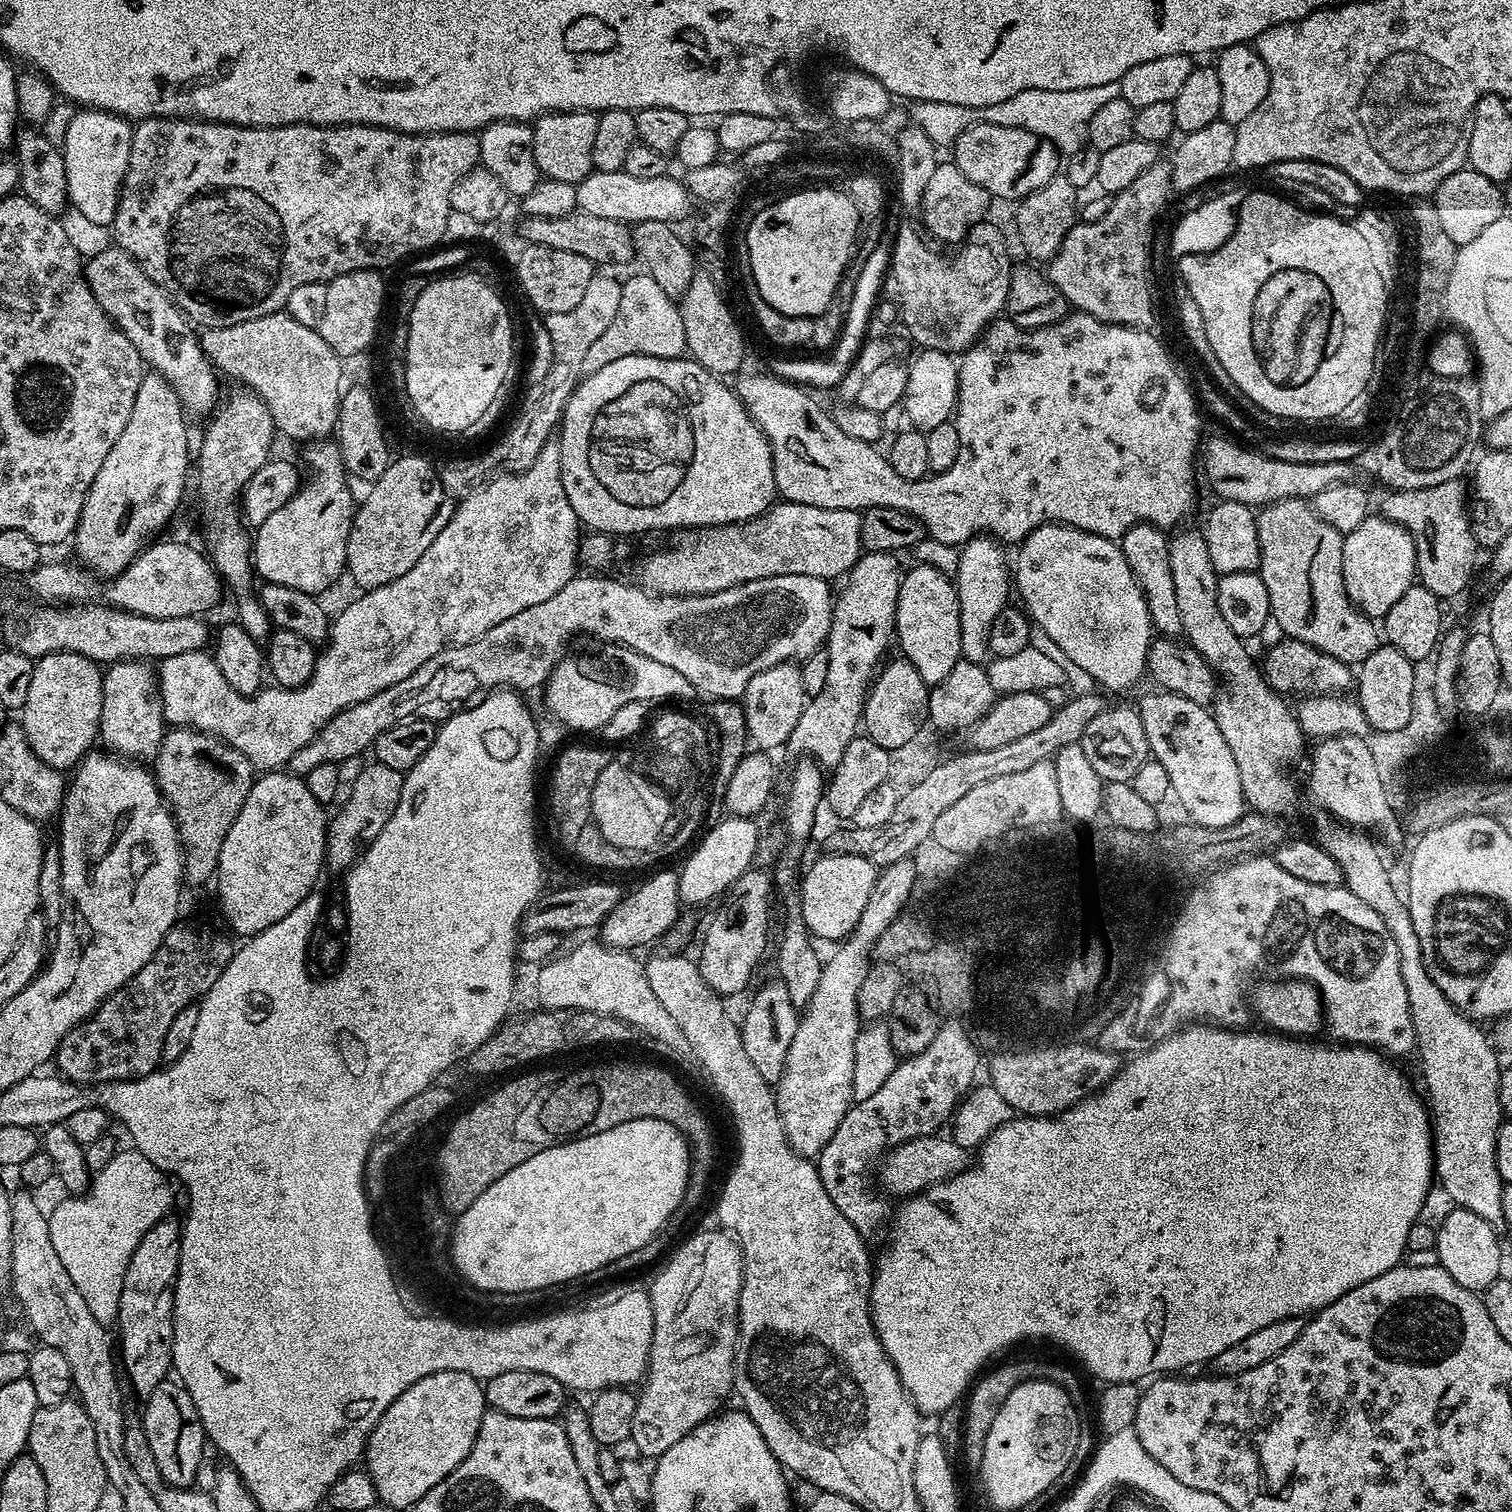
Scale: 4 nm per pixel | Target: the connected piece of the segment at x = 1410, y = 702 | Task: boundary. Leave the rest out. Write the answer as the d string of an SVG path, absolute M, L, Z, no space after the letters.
M1381 644L1375 652L1370 654L1356 674L1356 701L1363 710L1369 729L1380 733L1396 732L1410 722L1412 710L1416 706L1414 688L1416 676L1414 662L1396 647Z

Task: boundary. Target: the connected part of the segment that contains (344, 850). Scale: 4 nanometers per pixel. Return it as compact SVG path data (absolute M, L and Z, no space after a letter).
M375 762L365 763L362 774L358 774L358 782L346 793L344 805L340 813L331 817L328 825L327 855L352 856L356 858L371 844L378 834L382 834L382 826L390 822L394 810L400 801L400 791L404 785L405 773L390 770L390 766L382 766Z

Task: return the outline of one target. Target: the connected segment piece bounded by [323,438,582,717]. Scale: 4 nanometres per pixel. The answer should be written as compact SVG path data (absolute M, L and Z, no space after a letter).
M551 438L541 448L536 460L530 467L519 474L500 474L497 480L489 484L473 487L473 492L464 501L455 505L455 512L446 526L442 527L434 542L430 543L422 558L410 568L409 572L400 578L386 583L377 588L369 588L357 600L352 600L340 613L335 614L330 624L330 639L328 646L328 681L324 684L324 713L325 717L336 716L343 708L349 708L352 704L364 702L374 694L397 684L402 678L408 678L418 666L430 662L440 651L453 644L465 644L490 630L490 626L498 626L498 622L506 622L506 618L514 618L518 610L526 610L526 606L538 606L538 602L546 602L546 598L554 598L566 582L577 575L578 557L580 555L580 543L582 539L582 525L574 514L574 506L570 506L570 498L566 498L566 490L562 486L562 462L560 461L559 439Z

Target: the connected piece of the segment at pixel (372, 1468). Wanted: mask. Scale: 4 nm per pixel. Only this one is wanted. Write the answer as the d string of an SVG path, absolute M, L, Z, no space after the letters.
M435 1372L422 1376L410 1386L380 1416L376 1429L366 1445L366 1471L374 1482L381 1505L407 1510L418 1498L422 1498L438 1482L442 1482L470 1454L482 1426L486 1401L481 1381L461 1372Z

